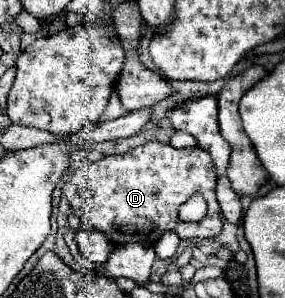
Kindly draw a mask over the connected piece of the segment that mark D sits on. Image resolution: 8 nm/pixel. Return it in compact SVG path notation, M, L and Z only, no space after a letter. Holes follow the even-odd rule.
M146 142L144 146L136 146L128 150L126 154L116 154L116 156L104 156L100 162L94 164L84 164L76 172L72 172L66 178L64 190L66 198L72 206L72 210L80 216L80 222L84 228L94 228L94 230L104 230L110 234L110 240L114 244L126 244L126 242L144 242L144 244L154 244L166 230L174 230L182 240L190 238L214 238L220 234L222 228L222 218L220 218L220 206L216 202L216 168L212 166L212 158L206 150L202 148L174 148L172 144L162 144L162 142ZM88 188L92 192L90 198L82 198L80 190ZM192 194L202 194L208 202L208 232L206 232L206 222L202 224L184 224L178 218L178 208L192 196Z

